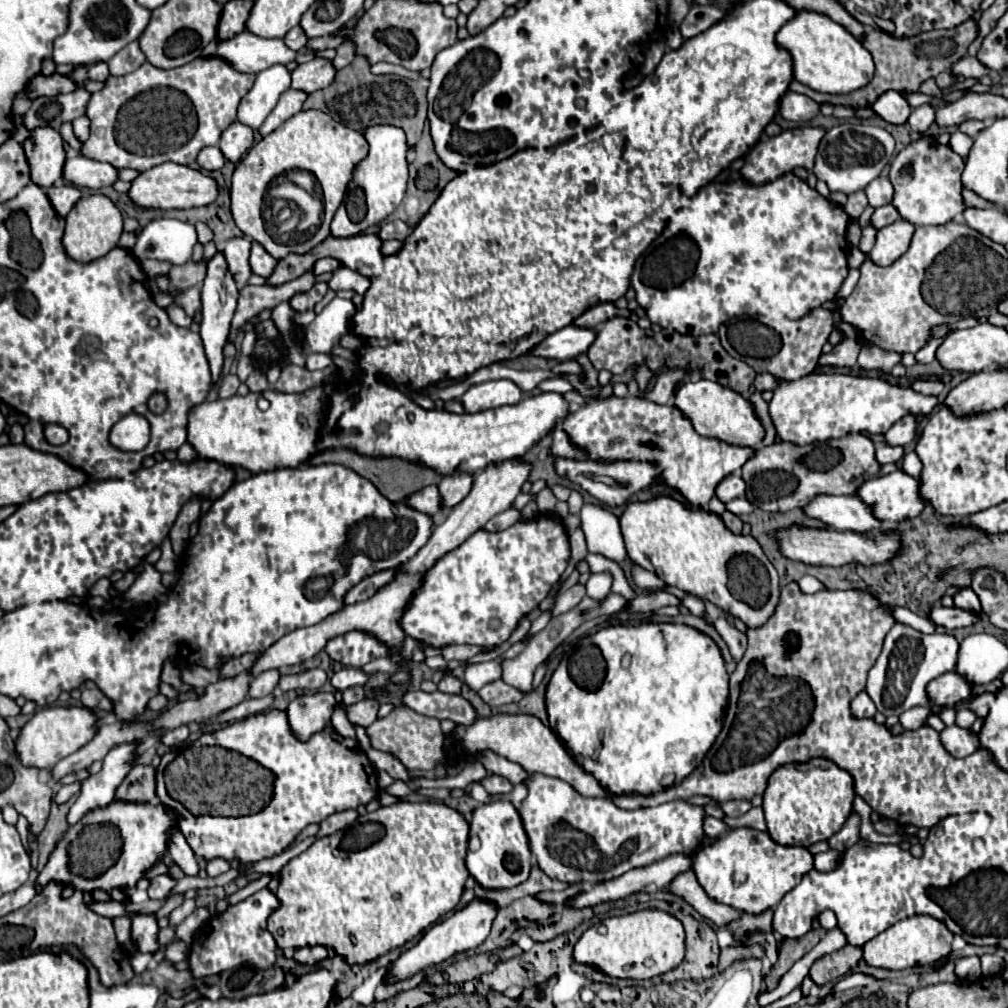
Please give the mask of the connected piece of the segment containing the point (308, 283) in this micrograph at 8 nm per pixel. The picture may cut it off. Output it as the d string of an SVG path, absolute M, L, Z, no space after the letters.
M305 272L303 276L285 282L283 286L243 286L239 290L239 300L237 300L237 310L231 322L231 330L229 330L229 338L227 342L233 342L241 330L241 326L253 318L255 314L259 314L261 310L267 308L275 308L281 302L287 302L291 296L299 294L299 292L307 292L311 290L315 284L315 276L313 272Z

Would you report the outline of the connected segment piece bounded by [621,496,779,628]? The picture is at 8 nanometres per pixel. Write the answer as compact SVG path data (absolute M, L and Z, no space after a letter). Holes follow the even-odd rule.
M661 496L649 502L629 504L621 518L621 532L625 538L627 554L635 564L655 572L669 586L677 586L683 592L701 598L703 602L713 602L723 612L739 618L747 628L763 626L775 612L779 602L779 576L775 566L763 554L753 536L737 536L729 532L717 514L707 510L687 510L683 504L671 500L669 496ZM740 554L758 559L769 574L771 598L761 610L735 600L727 588L727 562Z

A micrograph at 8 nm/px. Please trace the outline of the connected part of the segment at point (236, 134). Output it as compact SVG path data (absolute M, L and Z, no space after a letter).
M233 122L223 134L219 148L229 162L239 162L253 146L253 130L241 122Z

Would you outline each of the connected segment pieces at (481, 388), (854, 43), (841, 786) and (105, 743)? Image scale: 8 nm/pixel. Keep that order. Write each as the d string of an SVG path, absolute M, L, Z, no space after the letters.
M491 380L471 386L463 396L461 404L465 412L481 412L487 408L499 408L505 404L519 402L523 392L511 380Z
M799 10L797 16L779 30L777 44L791 52L795 62L793 64L795 80L817 92L849 94L851 90L867 86L867 82L871 82L875 74L869 50L857 38L853 38L841 24L817 12Z
M811 758L811 766L807 764L783 764L769 778L767 790L763 794L763 812L767 820L769 836L783 846L811 846L819 840L829 840L835 832L841 830L845 820L853 810L853 778L843 768L835 766L835 762L827 758Z
M103 698L97 708L95 708L95 716L101 720L101 726L97 728L95 736L91 738L91 742L87 742L83 748L79 748L77 752L69 754L67 758L59 760L53 768L51 768L51 776L55 782L59 782L63 776L79 772L83 768L89 768L95 760L103 760L105 754L121 744L121 742L133 742L133 740L141 740L147 736L151 724L147 722L133 722L133 724L123 724L115 714L113 714L113 706L107 698Z

